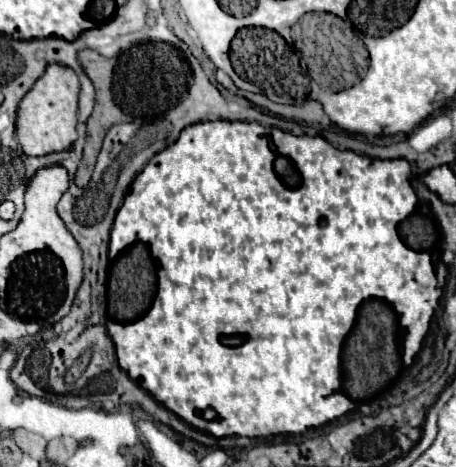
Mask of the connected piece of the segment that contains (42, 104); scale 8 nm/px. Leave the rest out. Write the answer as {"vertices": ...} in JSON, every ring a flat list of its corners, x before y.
{"vertices":[[50,63,34,87,24,95,18,107,16,133,18,143,26,155,48,155,66,151,76,141,76,109,78,109,80,83,70,67]]}

